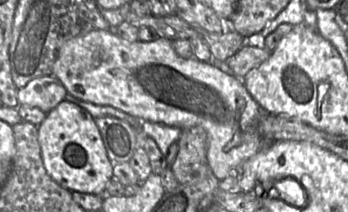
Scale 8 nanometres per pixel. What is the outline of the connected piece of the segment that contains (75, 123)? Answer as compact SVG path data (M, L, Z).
M63 100L46 114L37 128L43 165L56 183L69 191L109 196L106 187L113 177L113 164L95 119L87 110Z

